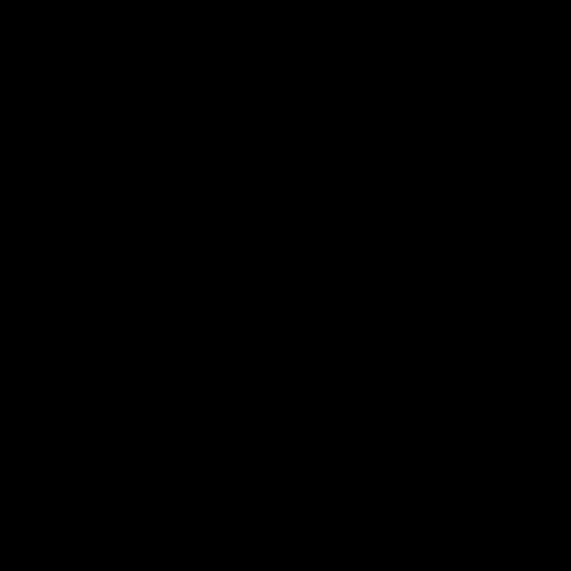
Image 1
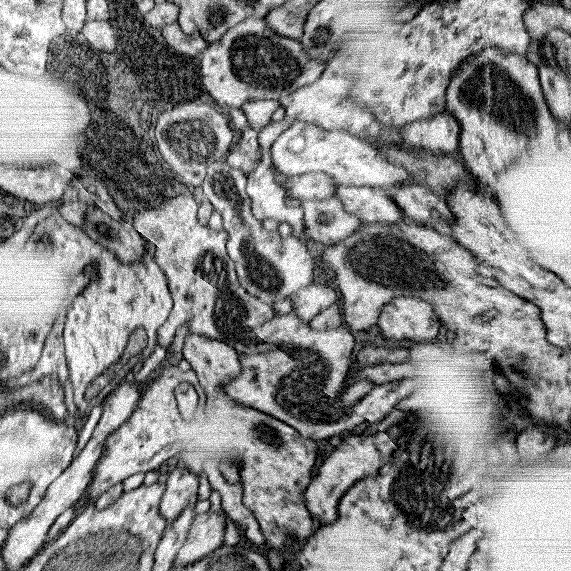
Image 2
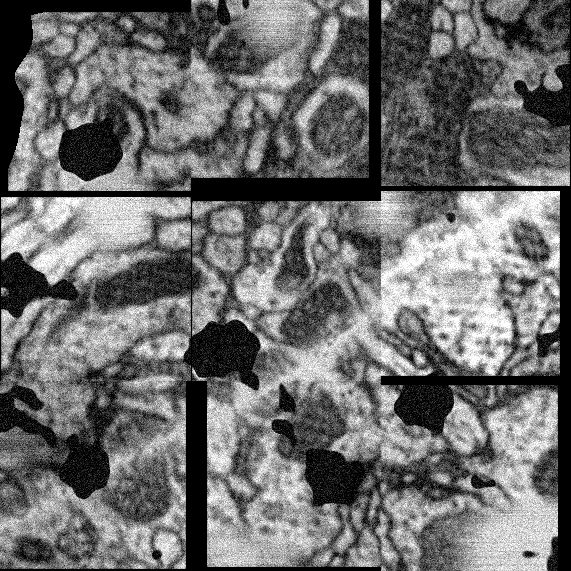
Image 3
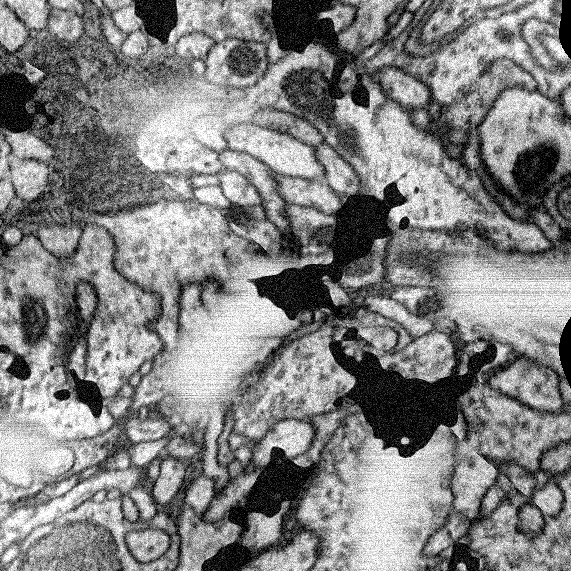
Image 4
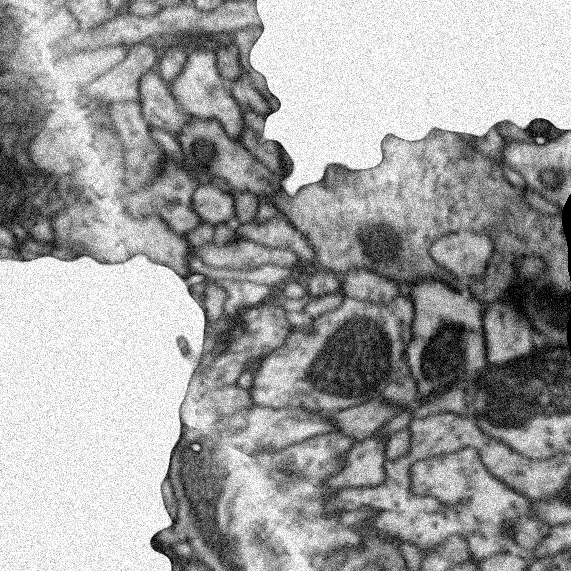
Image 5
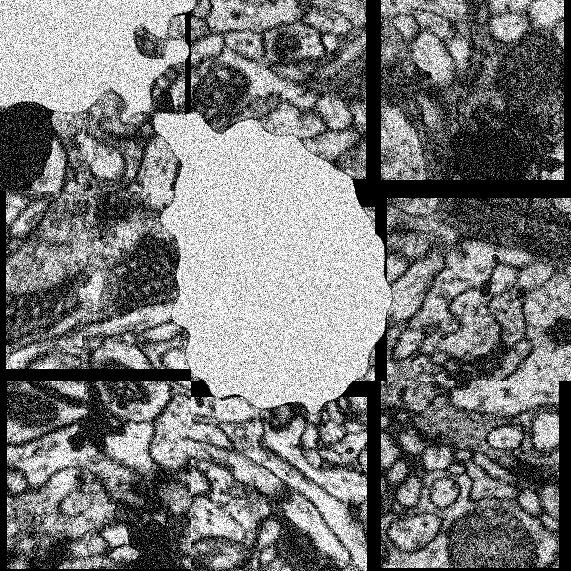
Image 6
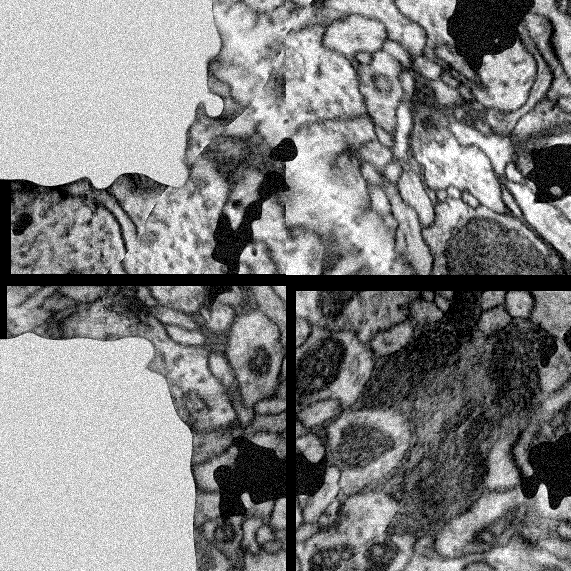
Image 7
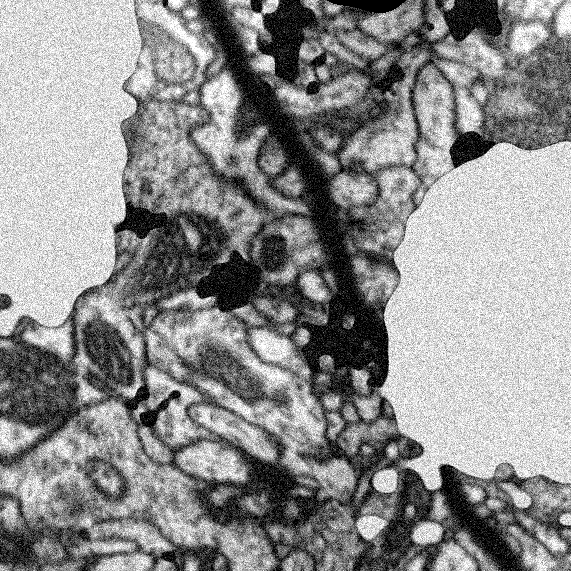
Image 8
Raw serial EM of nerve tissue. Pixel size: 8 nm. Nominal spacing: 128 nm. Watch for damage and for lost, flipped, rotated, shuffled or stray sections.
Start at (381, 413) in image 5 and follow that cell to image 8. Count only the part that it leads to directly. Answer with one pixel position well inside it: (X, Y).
(255, 441)

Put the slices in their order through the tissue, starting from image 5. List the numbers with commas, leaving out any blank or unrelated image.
5, 8, 6, 4, 7, 2, 3

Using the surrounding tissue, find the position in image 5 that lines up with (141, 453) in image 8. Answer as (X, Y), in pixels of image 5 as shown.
(424, 453)

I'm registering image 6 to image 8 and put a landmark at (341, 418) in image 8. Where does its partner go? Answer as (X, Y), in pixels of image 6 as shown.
(279, 427)

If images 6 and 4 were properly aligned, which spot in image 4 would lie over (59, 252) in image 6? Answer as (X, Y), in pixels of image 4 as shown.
(500, 237)

